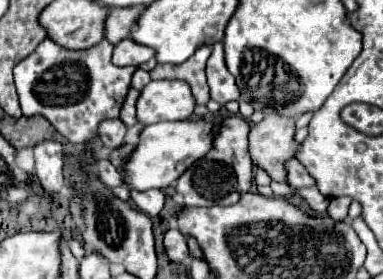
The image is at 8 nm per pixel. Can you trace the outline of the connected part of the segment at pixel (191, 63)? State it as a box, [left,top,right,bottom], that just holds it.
[151,46,211,104]

